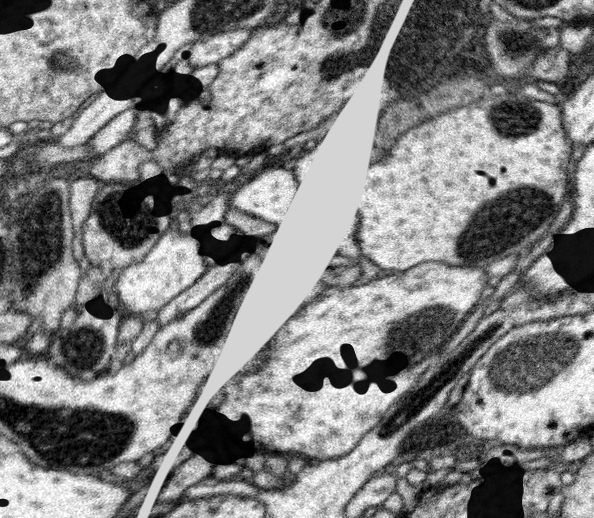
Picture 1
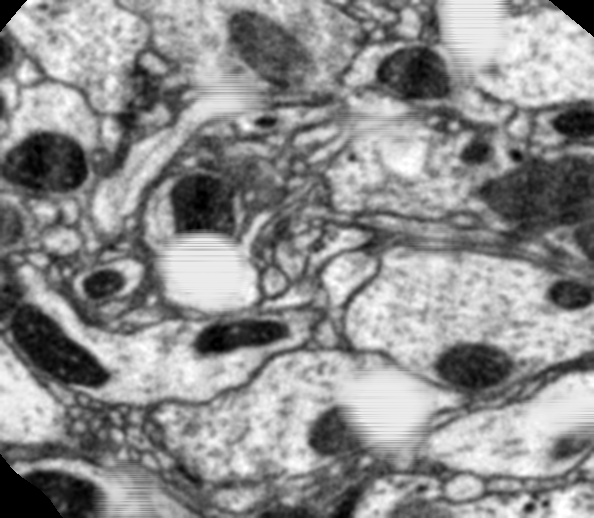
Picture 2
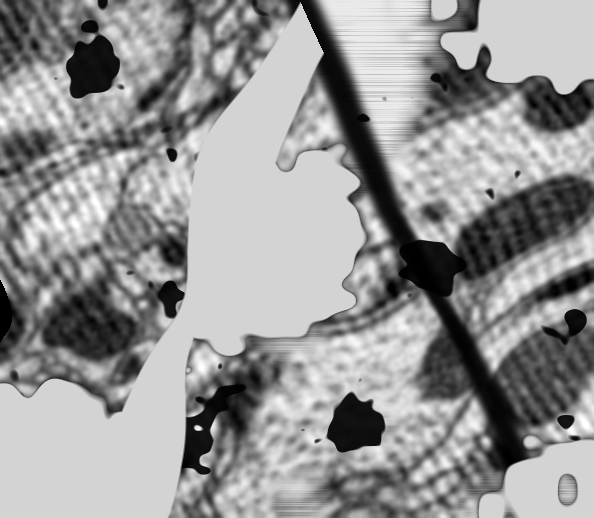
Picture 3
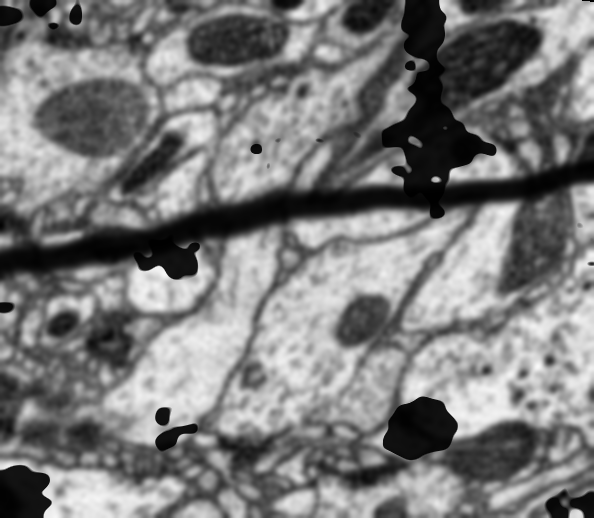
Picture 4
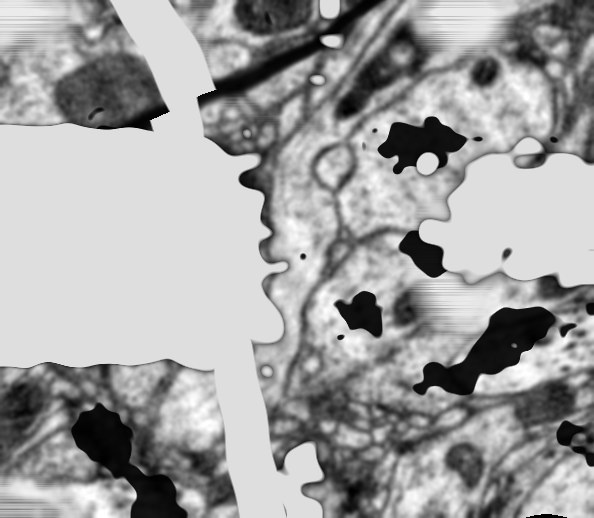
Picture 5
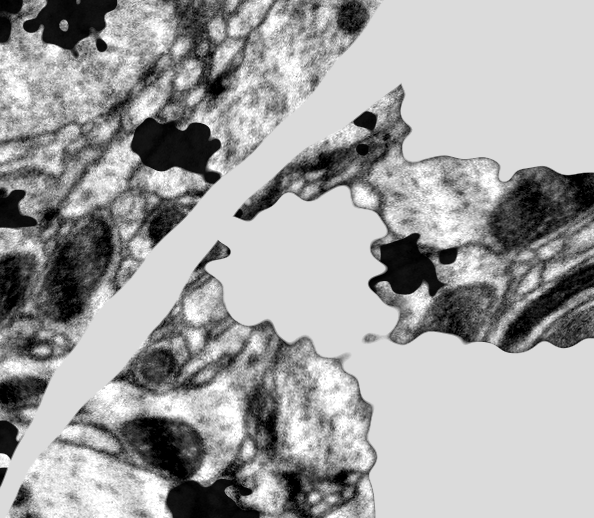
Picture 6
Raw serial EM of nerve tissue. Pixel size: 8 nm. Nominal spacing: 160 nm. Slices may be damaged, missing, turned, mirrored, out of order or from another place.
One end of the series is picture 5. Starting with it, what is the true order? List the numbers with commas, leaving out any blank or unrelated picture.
5, 4, 2, 1, 6, 3

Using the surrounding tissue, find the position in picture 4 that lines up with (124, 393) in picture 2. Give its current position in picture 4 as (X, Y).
(148, 428)

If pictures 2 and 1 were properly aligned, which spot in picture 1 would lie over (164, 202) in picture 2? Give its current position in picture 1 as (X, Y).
(87, 227)

